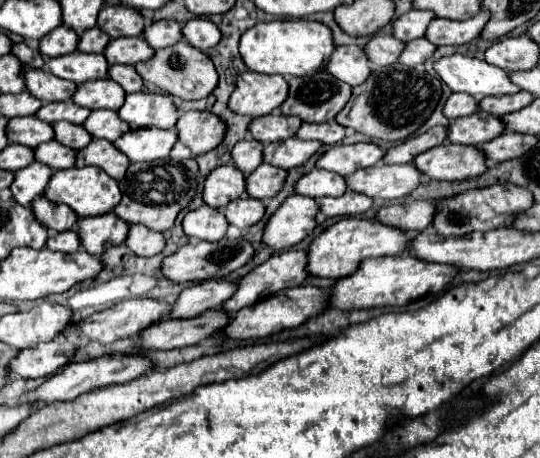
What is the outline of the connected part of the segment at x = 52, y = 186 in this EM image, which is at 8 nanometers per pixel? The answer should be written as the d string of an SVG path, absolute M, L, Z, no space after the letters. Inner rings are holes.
M67 168L67 170L59 170L53 172L51 182L45 190L45 196L51 202L59 202L59 204L67 204L71 206L79 218L85 216L97 216L97 214L105 214L107 210L111 212L119 202L121 202L121 190L117 186L117 180L107 176L103 170L99 168Z

